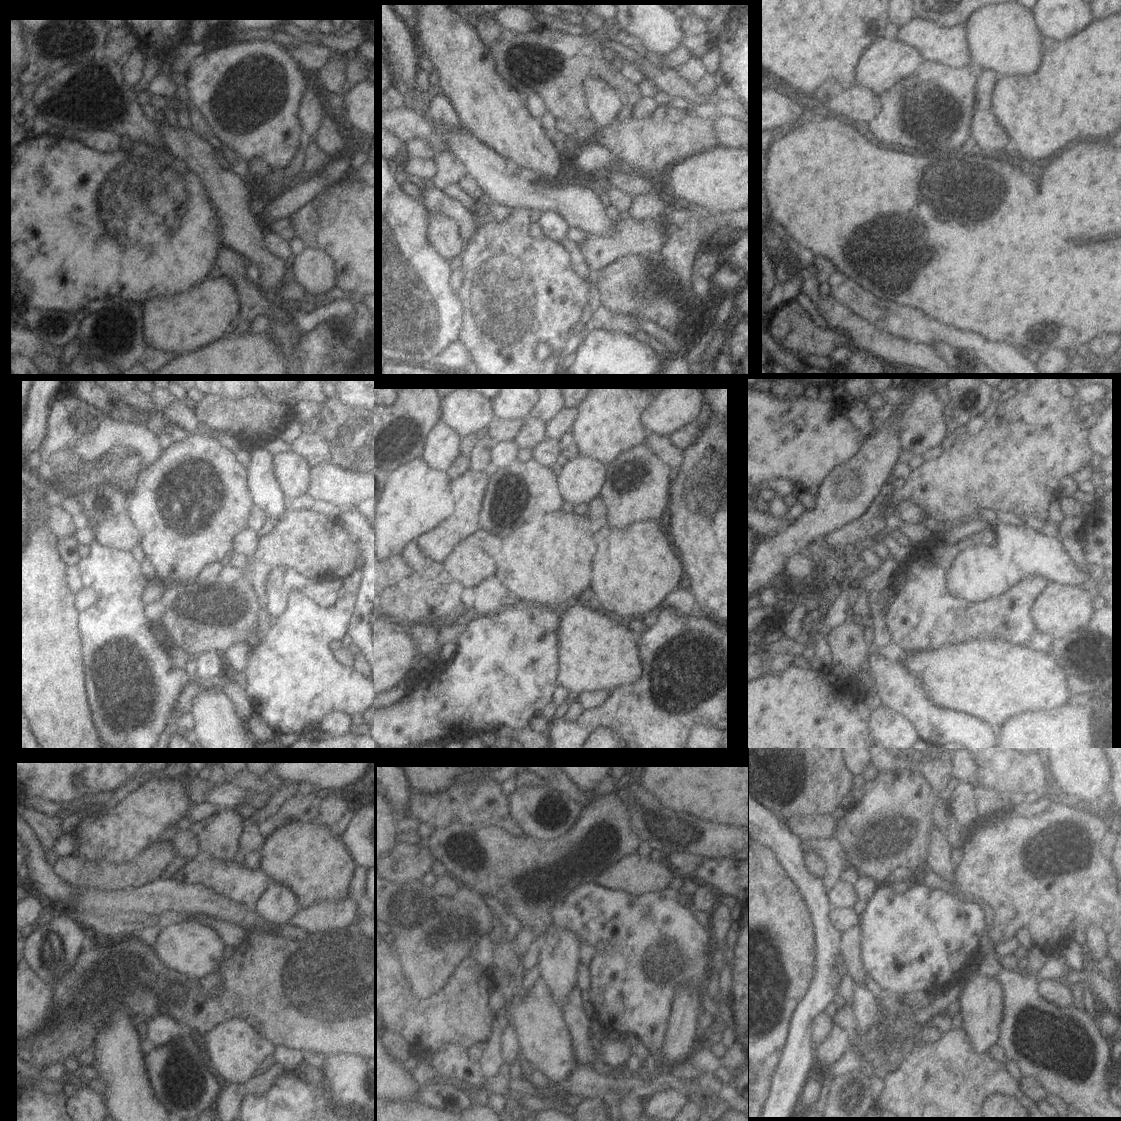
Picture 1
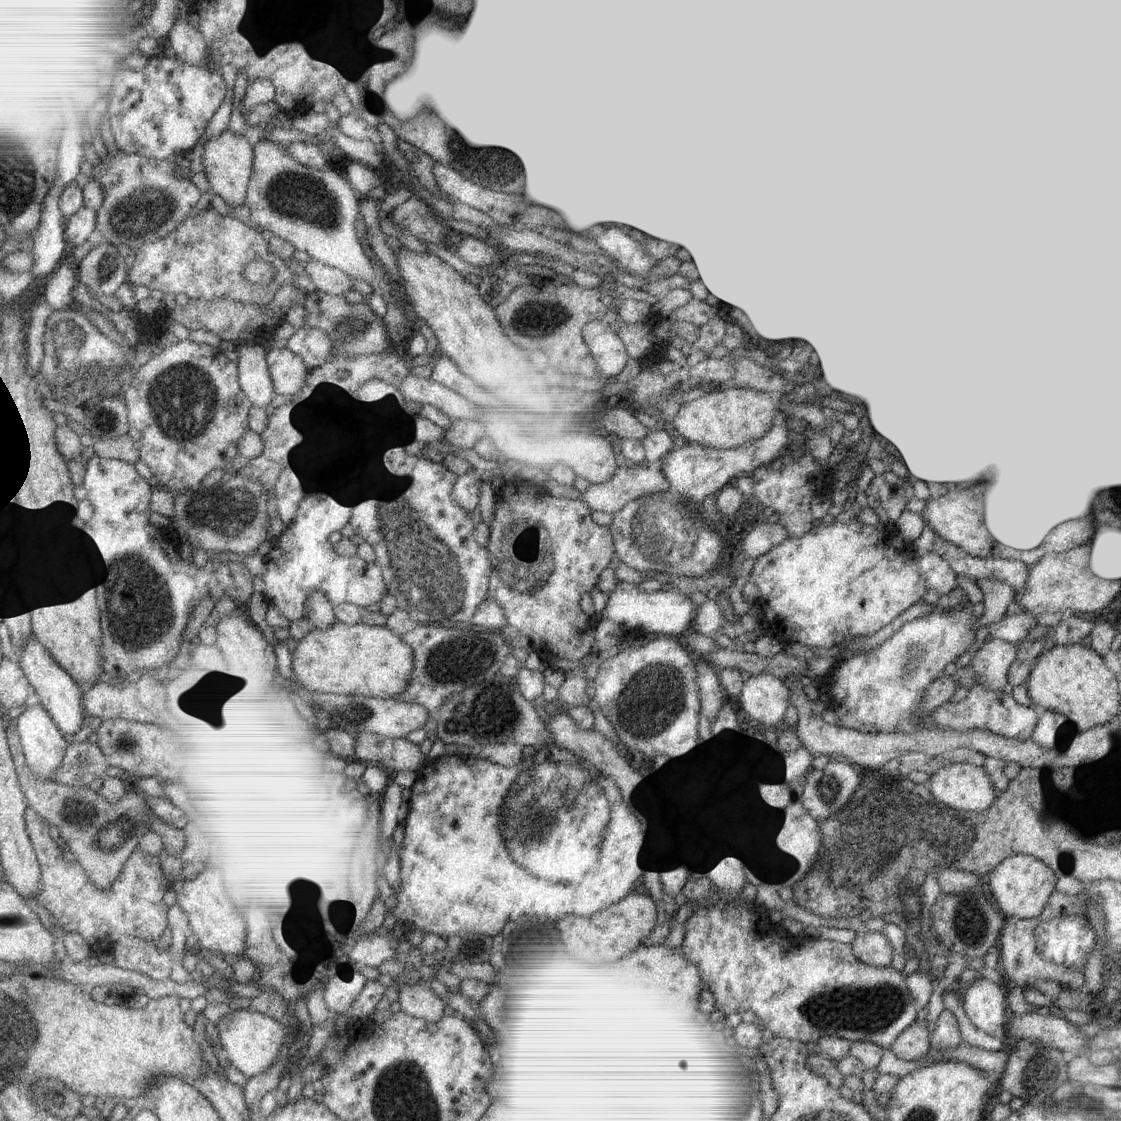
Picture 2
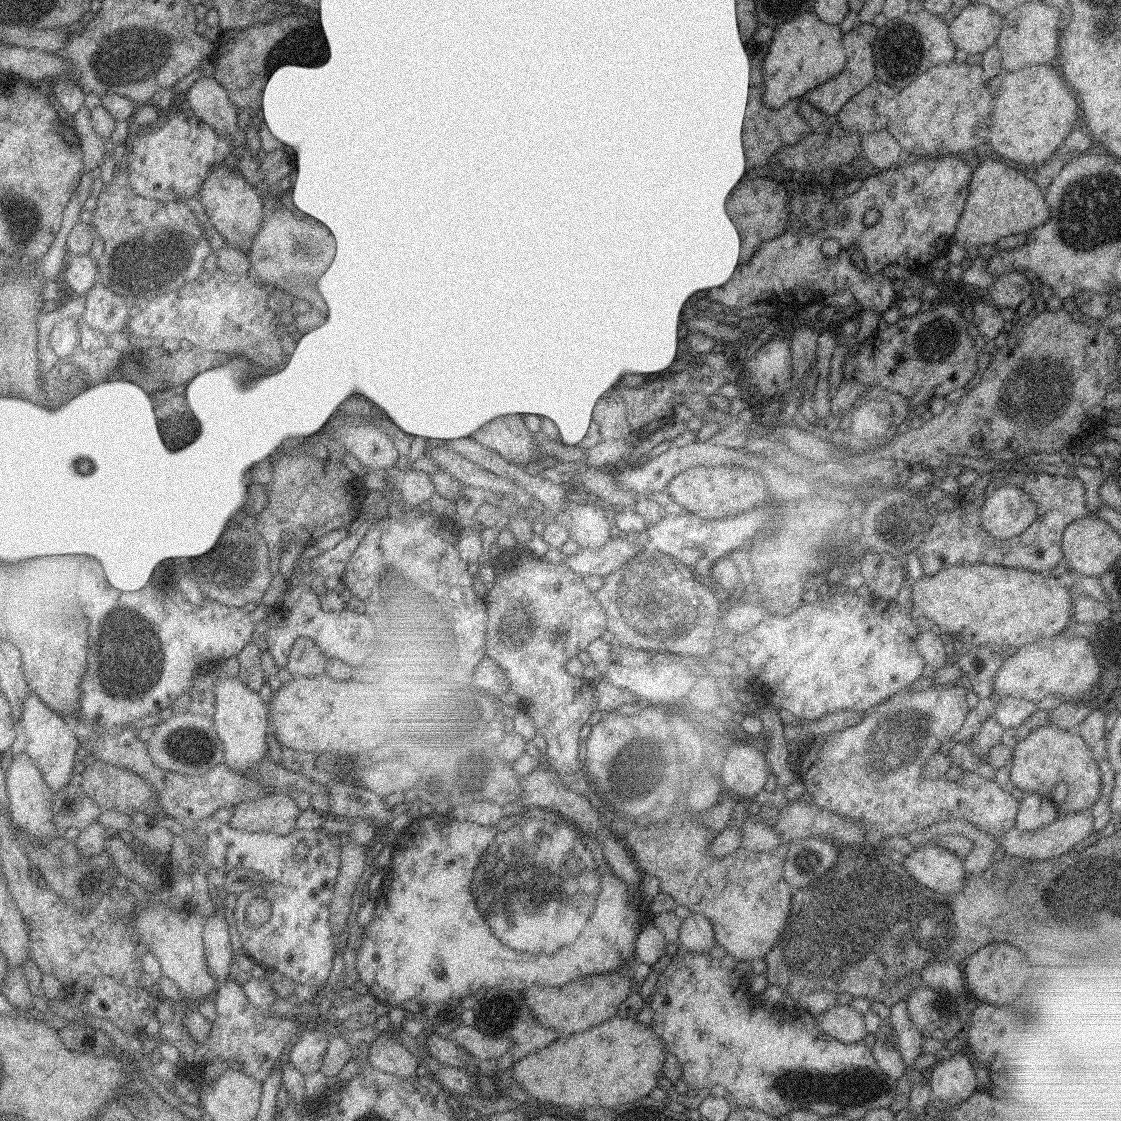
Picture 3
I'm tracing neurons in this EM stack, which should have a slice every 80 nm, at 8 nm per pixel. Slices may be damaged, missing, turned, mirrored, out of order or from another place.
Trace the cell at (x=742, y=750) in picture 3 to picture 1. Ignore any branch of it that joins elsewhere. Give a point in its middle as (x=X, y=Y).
(x=368, y=109)

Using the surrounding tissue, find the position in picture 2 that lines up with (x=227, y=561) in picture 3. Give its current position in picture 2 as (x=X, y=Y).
(x=234, y=509)

